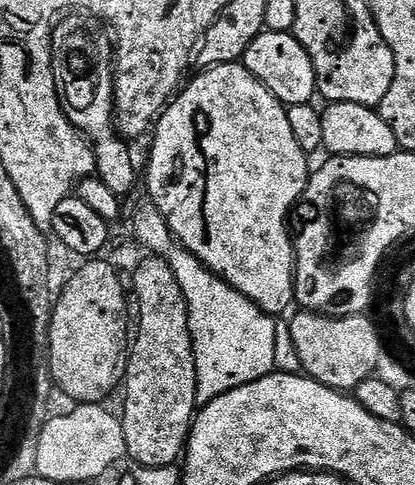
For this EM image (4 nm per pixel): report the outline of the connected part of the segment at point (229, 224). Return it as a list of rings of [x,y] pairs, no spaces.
[[[238,62],[235,64],[215,64],[211,68],[198,71],[198,76],[190,82],[186,83],[184,87],[180,89],[173,96],[171,103],[161,112],[159,119],[155,124],[155,131],[153,136],[153,149],[149,152],[149,197],[148,199],[154,204],[155,207],[163,214],[164,221],[167,222],[168,228],[172,230],[173,237],[182,247],[188,249],[193,256],[199,258],[201,262],[205,264],[206,268],[209,268],[216,276],[221,280],[226,280],[228,284],[235,290],[239,290],[239,294],[243,294],[251,302],[255,302],[265,312],[268,312],[270,316],[277,318],[280,317],[280,312],[288,313],[295,304],[295,269],[297,267],[297,258],[295,255],[295,247],[293,248],[293,240],[289,237],[289,211],[297,204],[297,199],[305,192],[305,187],[310,187],[311,184],[311,171],[308,168],[308,158],[306,156],[307,150],[303,146],[299,146],[298,139],[295,138],[294,131],[291,130],[291,125],[288,122],[288,107],[282,104],[279,98],[275,98],[275,94],[271,94],[271,90],[267,90],[267,86],[263,86],[263,82],[259,82],[259,78],[255,78],[251,73],[245,69],[244,63]]]

